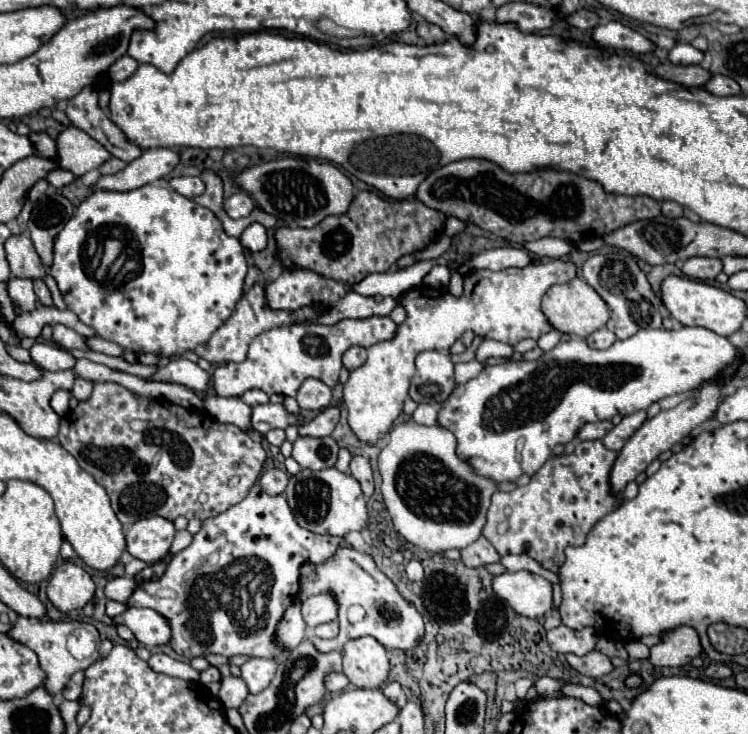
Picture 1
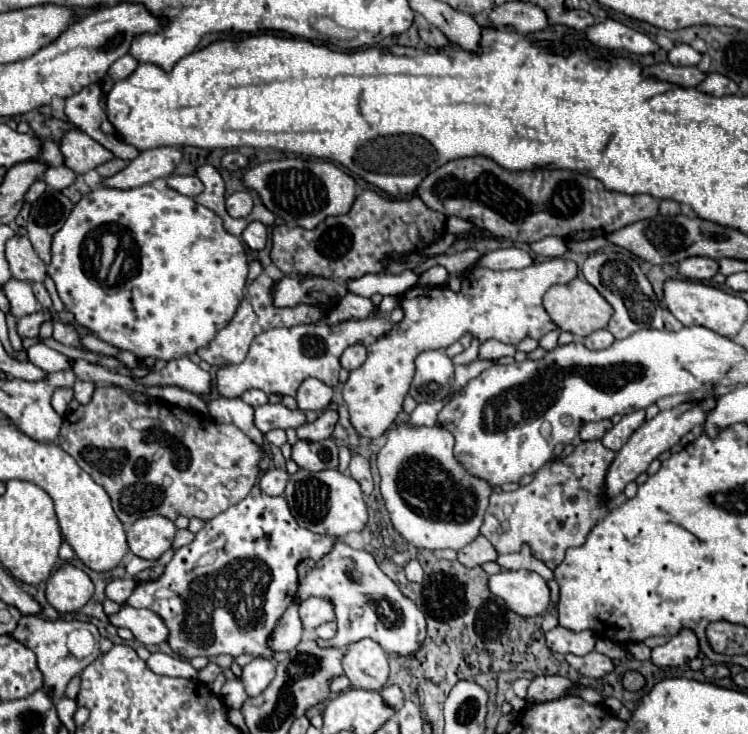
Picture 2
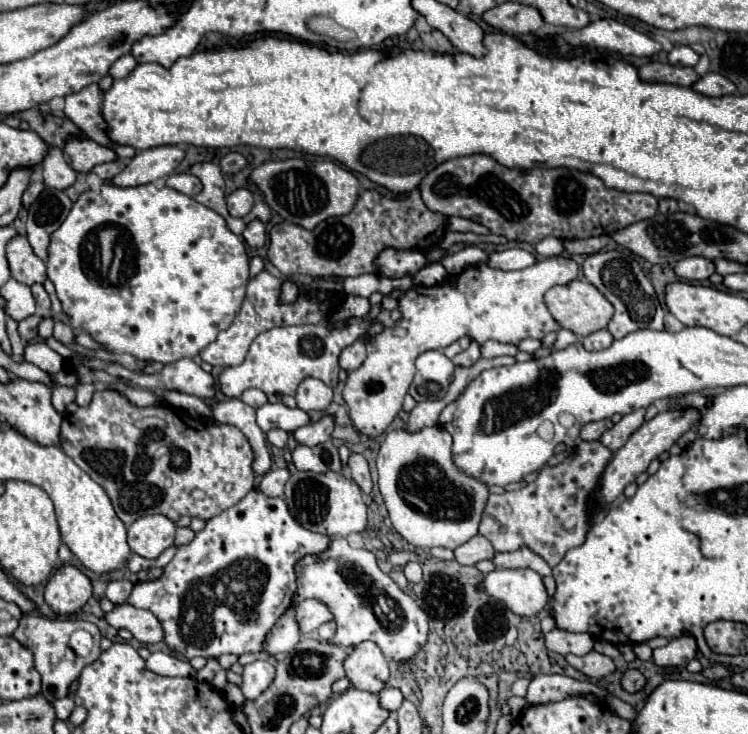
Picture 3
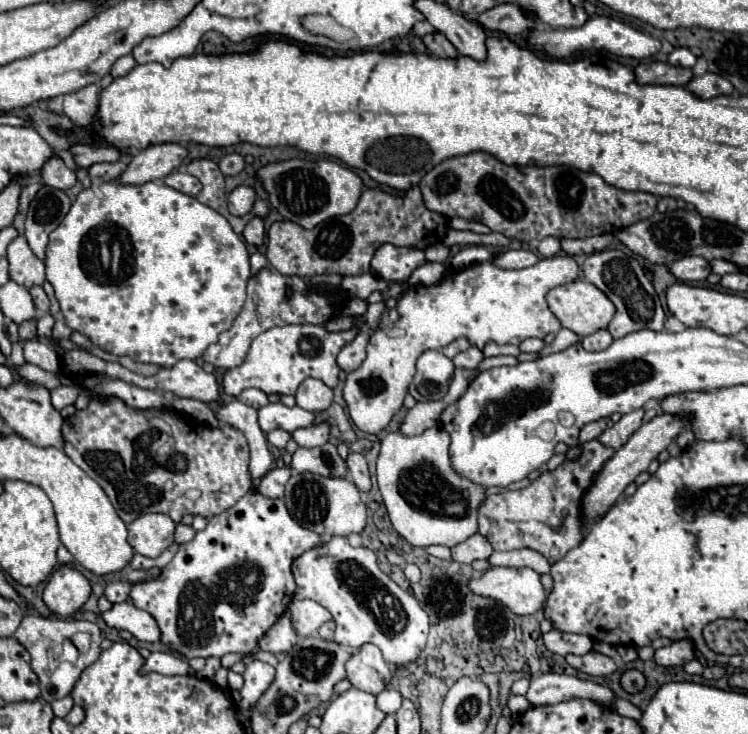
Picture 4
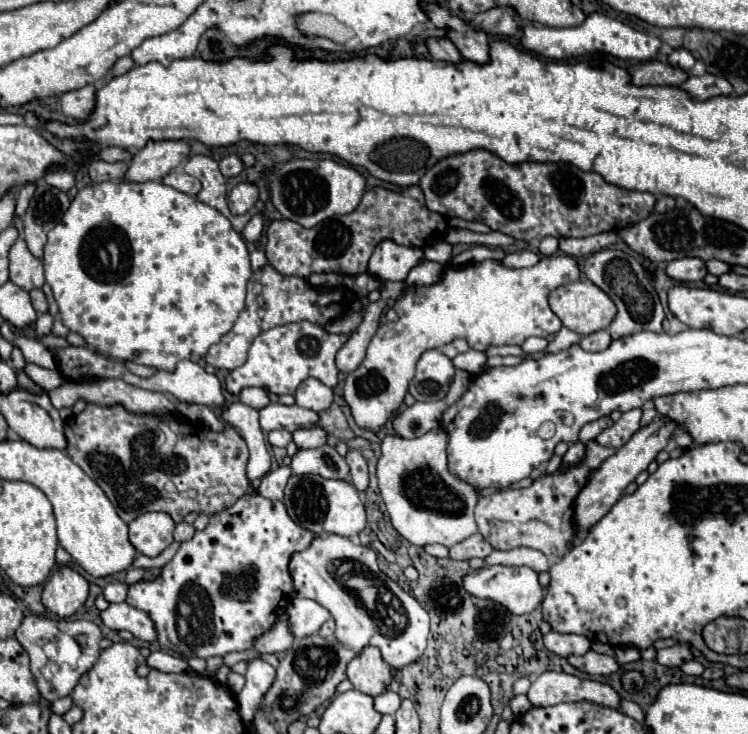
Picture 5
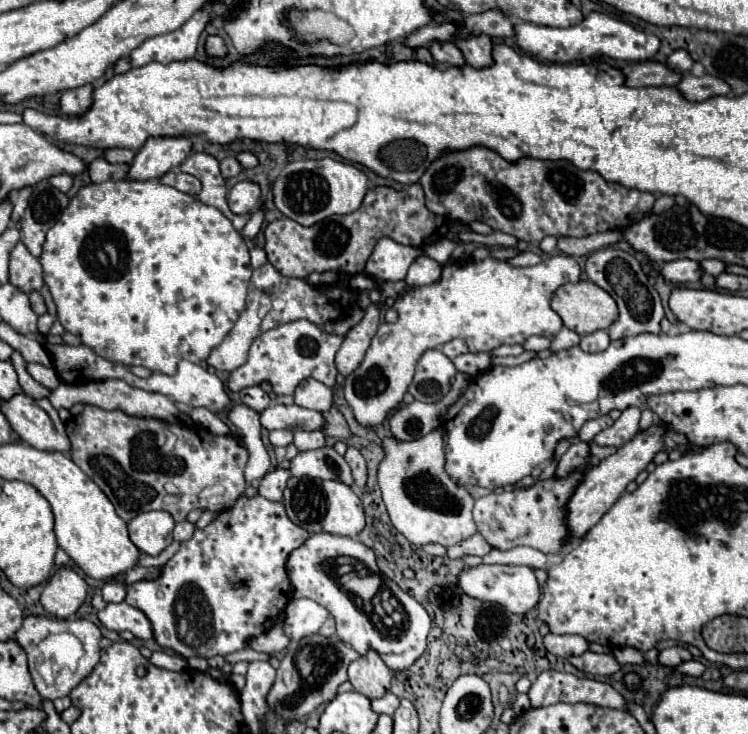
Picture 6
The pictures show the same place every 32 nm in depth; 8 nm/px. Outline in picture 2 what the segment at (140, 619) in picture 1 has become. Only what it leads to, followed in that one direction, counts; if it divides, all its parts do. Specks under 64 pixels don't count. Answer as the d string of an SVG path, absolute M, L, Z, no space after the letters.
M124 604L120 612L110 614L108 620L116 628L128 628L134 634L134 638L146 646L166 642L168 636L164 622L152 610L140 610Z

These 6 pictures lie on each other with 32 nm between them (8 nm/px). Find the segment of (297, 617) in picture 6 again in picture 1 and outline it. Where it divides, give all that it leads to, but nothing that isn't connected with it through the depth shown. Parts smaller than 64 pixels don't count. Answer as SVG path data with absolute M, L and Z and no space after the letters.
M330 594L310 596L302 602L302 616L304 616L304 622L308 628L336 620L336 616L338 616L336 610L338 610L338 604Z

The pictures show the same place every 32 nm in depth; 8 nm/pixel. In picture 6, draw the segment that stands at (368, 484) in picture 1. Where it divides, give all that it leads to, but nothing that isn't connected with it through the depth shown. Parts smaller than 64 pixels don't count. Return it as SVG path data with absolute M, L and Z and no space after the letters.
M348 446L344 458L346 458L346 462L348 462L350 468L352 468L352 476L354 476L354 480L356 480L356 486L362 488L362 486L366 484L366 460L364 460L364 456L362 456L356 448Z

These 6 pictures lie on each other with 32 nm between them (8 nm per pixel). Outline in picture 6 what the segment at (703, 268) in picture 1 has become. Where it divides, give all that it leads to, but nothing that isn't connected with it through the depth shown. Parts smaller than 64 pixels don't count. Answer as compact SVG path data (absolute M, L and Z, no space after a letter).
M674 260L674 262L664 262L660 274L666 282L684 284L684 282L700 280L702 270L700 270L700 264L694 260Z

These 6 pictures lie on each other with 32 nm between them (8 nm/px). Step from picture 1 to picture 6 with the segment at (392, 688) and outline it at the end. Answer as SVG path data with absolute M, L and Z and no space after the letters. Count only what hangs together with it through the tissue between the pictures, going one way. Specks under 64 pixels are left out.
M388 692L388 694L384 694L382 698L372 700L372 710L374 710L376 714L394 714L394 710L398 708L398 704L400 704L398 696L394 696L392 692Z

